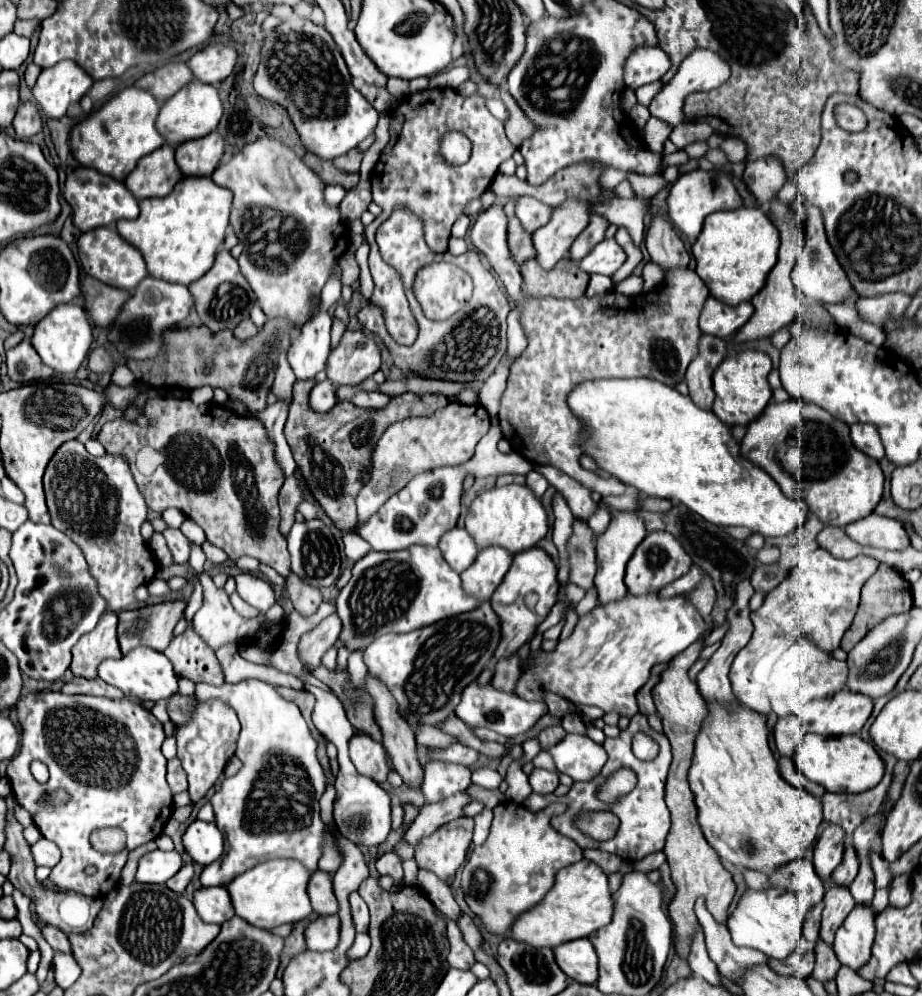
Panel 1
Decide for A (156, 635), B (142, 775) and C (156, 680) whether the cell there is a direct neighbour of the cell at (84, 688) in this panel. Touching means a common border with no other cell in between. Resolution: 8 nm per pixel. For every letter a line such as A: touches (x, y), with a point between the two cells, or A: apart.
A: apart
B: touches (91, 695)
C: touches (112, 685)

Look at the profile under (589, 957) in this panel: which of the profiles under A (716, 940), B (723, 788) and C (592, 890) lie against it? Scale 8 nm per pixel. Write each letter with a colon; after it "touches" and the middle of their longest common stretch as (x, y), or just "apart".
A: apart
B: apart
C: touches (570, 940)

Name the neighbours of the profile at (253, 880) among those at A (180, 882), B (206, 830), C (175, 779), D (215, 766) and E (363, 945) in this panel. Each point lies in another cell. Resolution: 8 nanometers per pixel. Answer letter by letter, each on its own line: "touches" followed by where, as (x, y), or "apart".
A: apart
B: apart
C: apart
D: apart
E: apart

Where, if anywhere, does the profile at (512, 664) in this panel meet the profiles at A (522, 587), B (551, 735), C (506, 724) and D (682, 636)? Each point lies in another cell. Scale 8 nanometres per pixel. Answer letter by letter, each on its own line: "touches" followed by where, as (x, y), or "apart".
A: touches (504, 657)
B: apart
C: touches (500, 690)
D: touches (517, 678)

